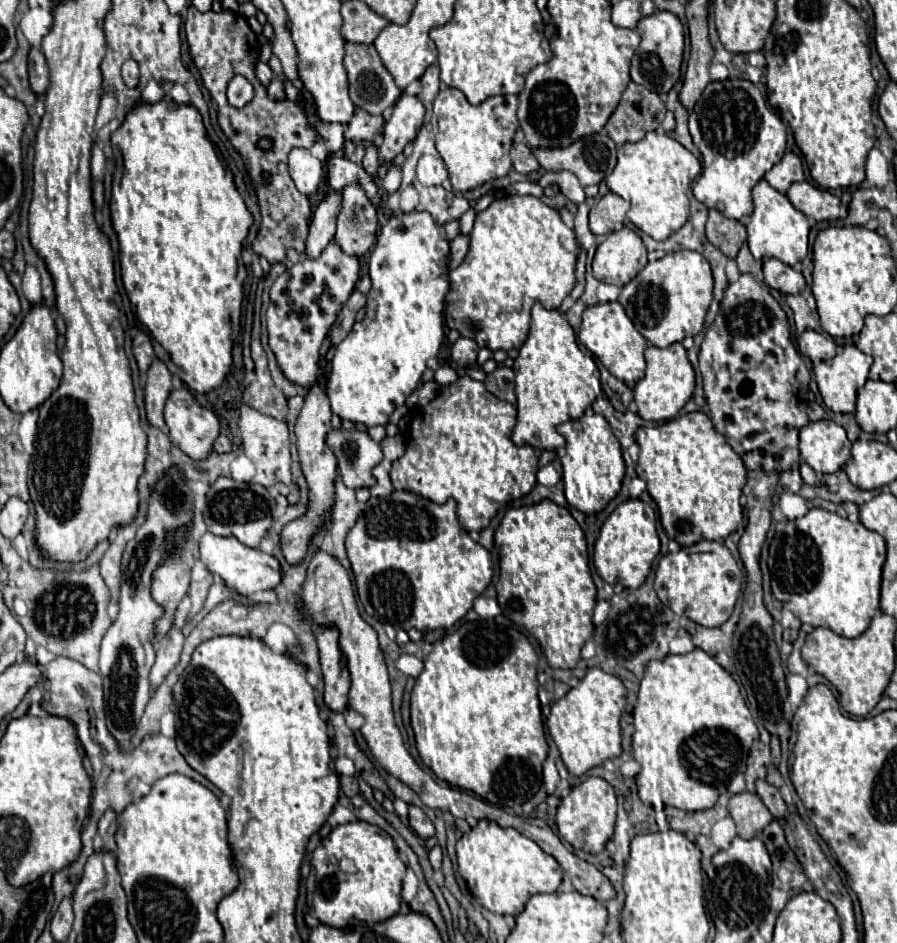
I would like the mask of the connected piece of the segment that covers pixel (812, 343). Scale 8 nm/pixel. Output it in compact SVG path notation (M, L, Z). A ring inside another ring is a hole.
M806 329L798 337L798 349L810 361L824 361L824 359L832 359L832 355L836 355L836 343L830 337L824 337L812 329Z

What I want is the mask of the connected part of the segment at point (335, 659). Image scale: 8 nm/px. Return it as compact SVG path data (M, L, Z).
M318 631L318 649L324 675L324 703L334 713L344 713L348 707L348 669L336 647L336 631Z

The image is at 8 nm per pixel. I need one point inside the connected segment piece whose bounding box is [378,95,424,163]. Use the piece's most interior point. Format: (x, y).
(407, 116)

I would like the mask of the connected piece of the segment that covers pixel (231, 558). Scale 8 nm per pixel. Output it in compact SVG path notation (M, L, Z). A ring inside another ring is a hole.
M204 533L200 539L200 561L206 565L206 569L210 573L220 575L222 581L230 589L236 589L244 597L258 593L258 591L274 589L282 579L282 567L272 555L262 553L260 549L246 547L238 539L232 539L232 537L224 539L224 537L218 537L212 533Z

